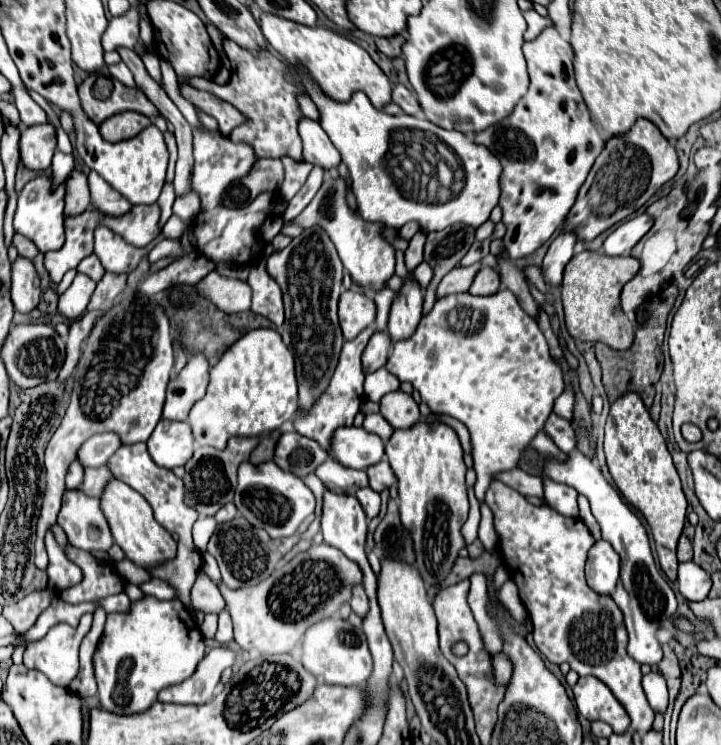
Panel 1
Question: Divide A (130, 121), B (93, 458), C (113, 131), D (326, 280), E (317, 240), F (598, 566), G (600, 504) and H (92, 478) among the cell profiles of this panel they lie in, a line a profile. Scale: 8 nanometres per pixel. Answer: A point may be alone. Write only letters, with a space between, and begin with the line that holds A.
A C
B
D E
F
G
H

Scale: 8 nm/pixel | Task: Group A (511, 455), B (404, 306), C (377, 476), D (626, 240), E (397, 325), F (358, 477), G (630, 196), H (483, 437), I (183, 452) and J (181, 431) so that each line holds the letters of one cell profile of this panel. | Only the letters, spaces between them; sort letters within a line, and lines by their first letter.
A H
B E
C
D
F
G
I J

